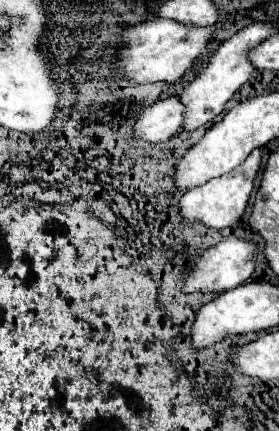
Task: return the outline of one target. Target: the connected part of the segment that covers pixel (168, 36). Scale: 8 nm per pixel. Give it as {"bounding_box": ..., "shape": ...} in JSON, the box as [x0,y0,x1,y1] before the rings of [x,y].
{"bounding_box":[118,20,216,82],"shape":[[[148,20],[138,24],[136,28],[128,28],[124,34],[124,44],[120,52],[120,66],[118,70],[134,80],[134,82],[176,82],[192,68],[192,64],[200,58],[200,54],[208,48],[216,34],[216,26],[188,26],[188,24],[176,24],[176,20]]]}

